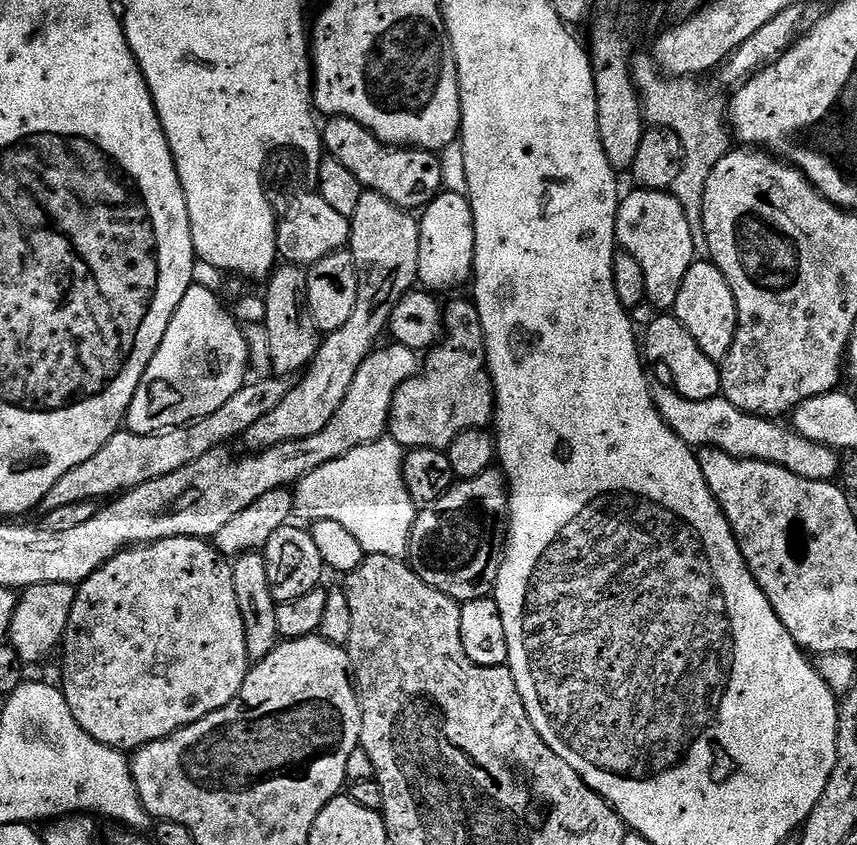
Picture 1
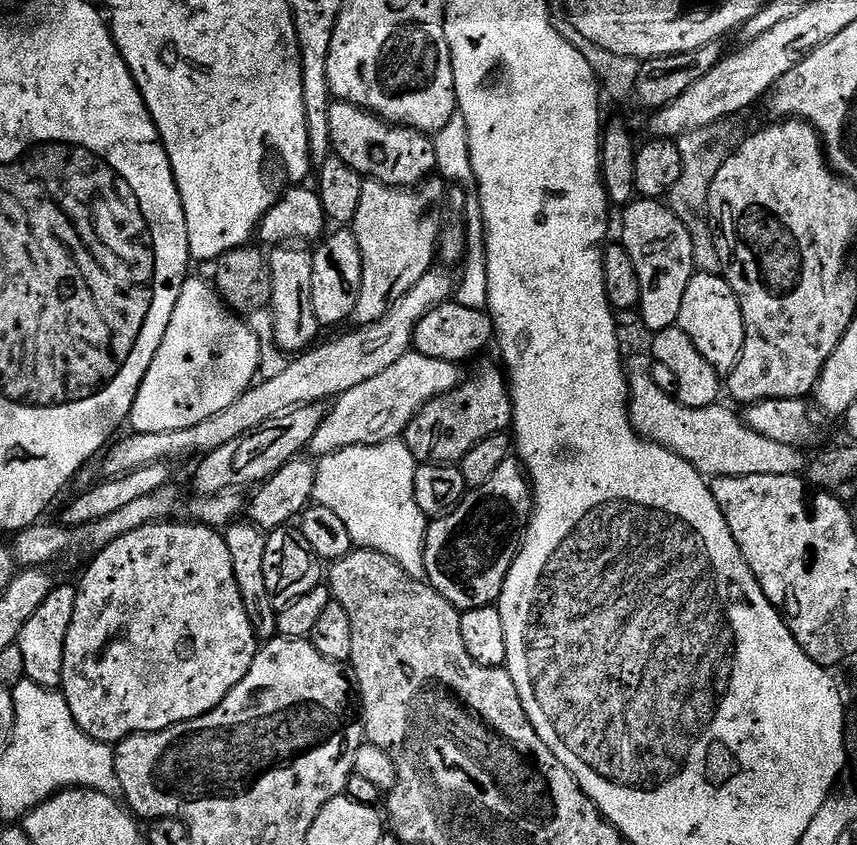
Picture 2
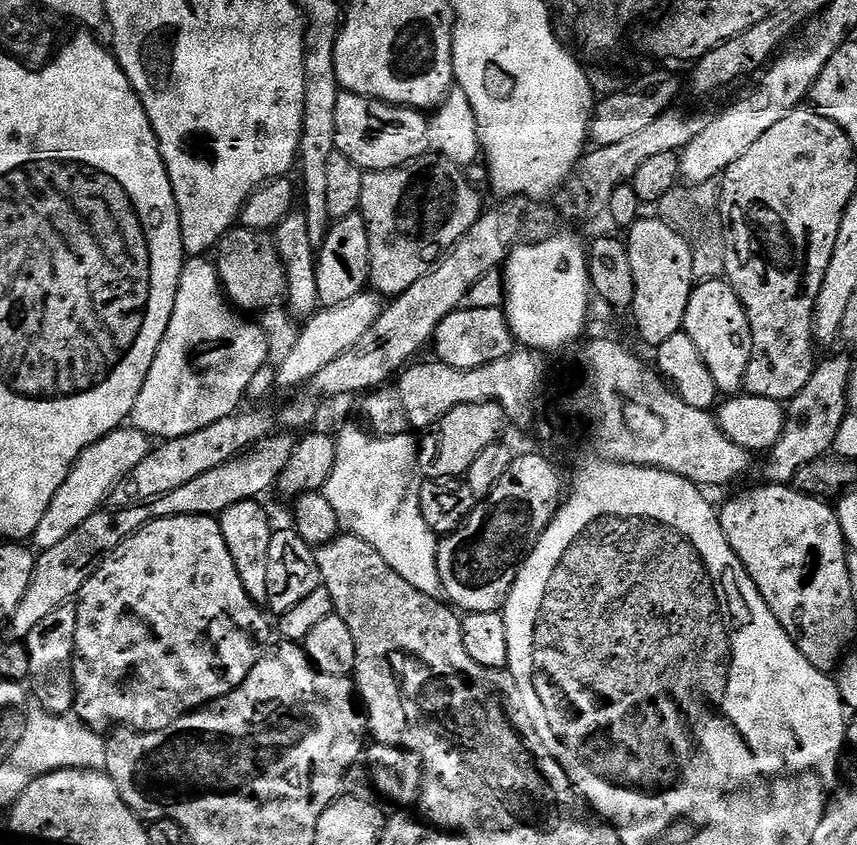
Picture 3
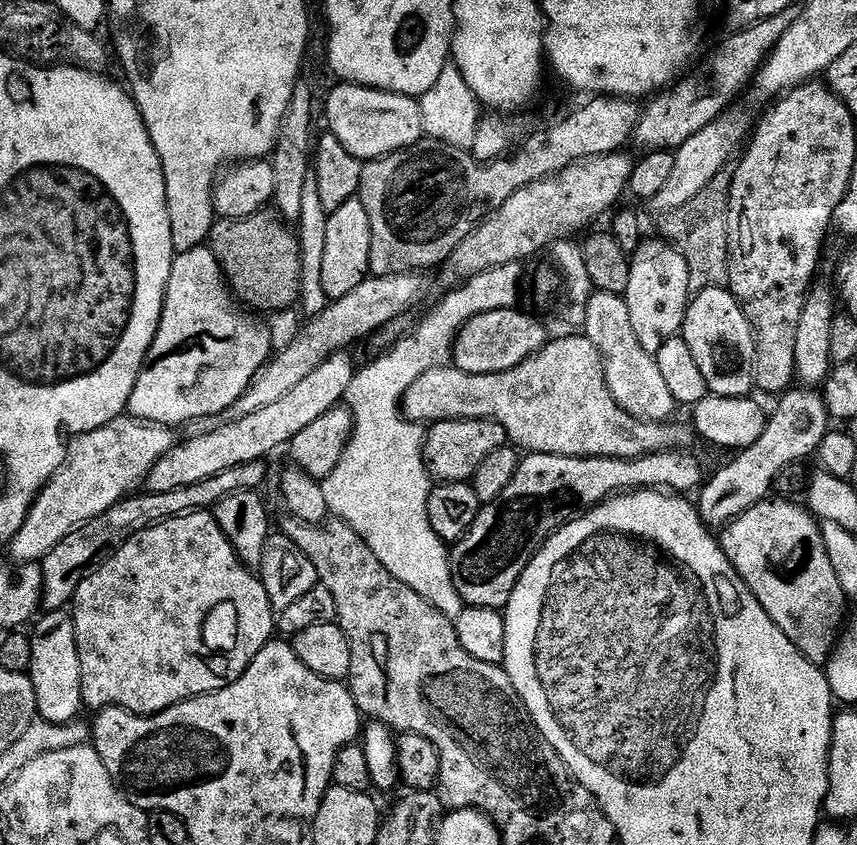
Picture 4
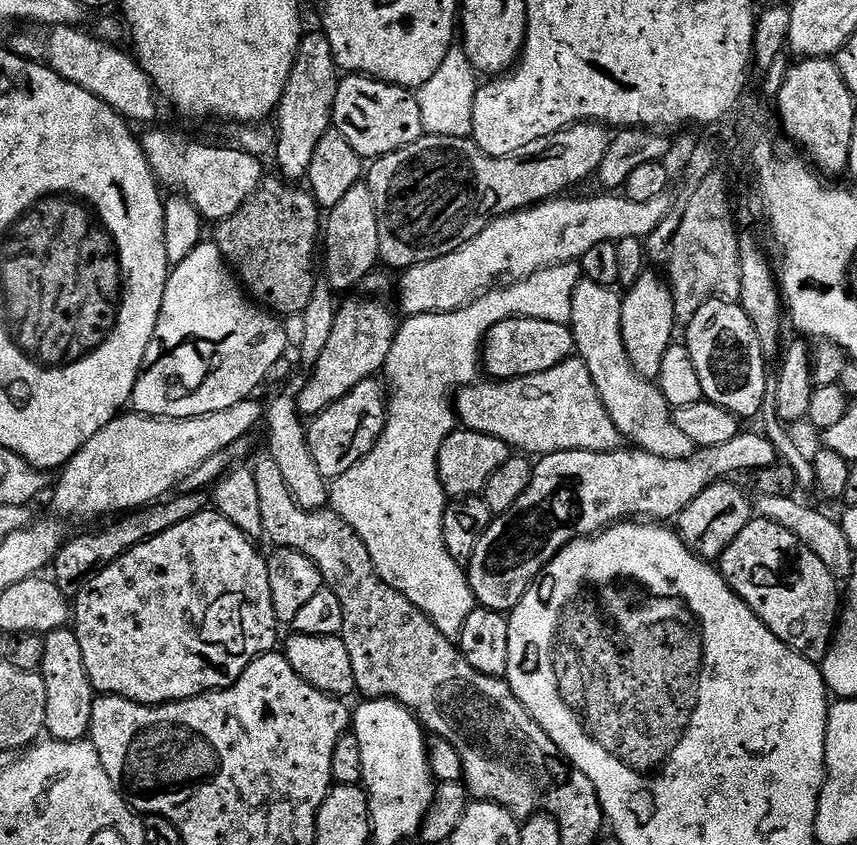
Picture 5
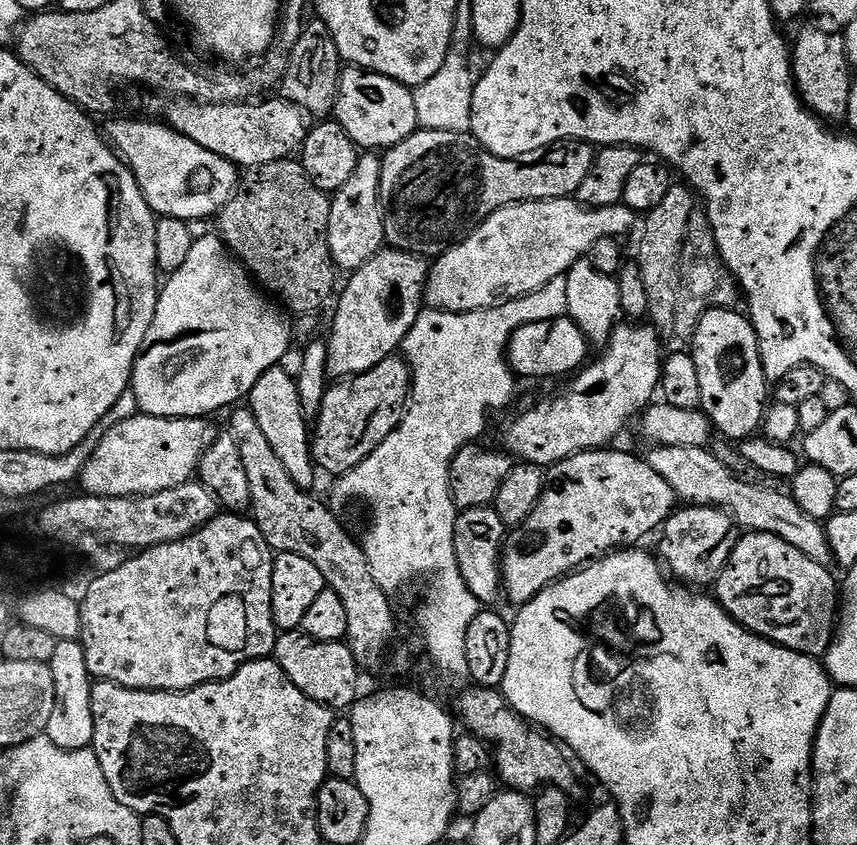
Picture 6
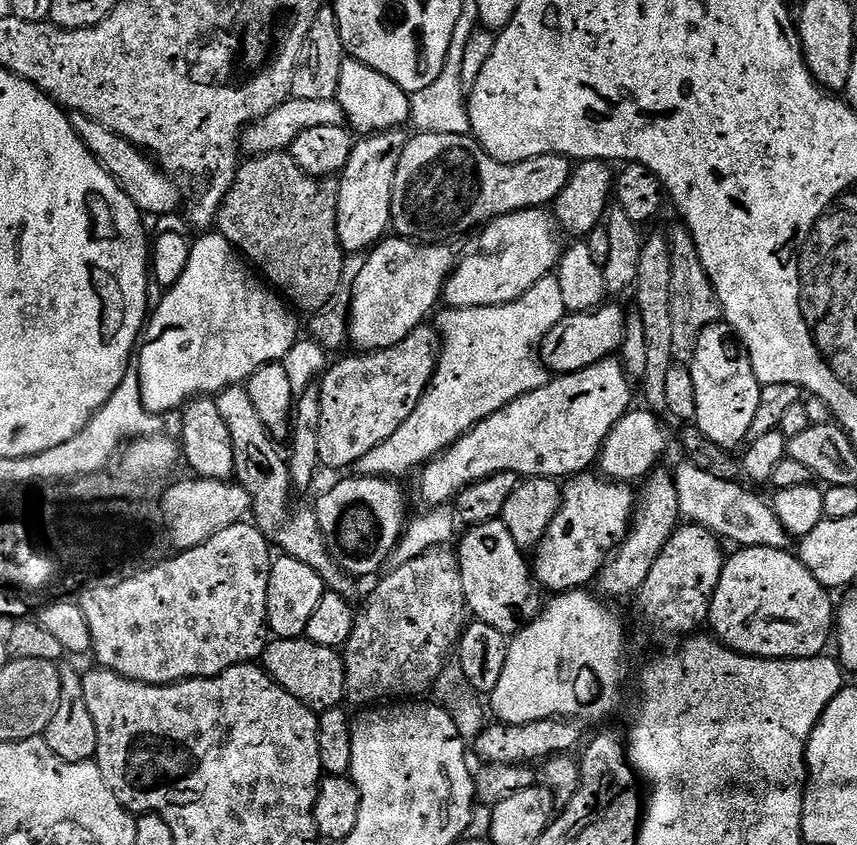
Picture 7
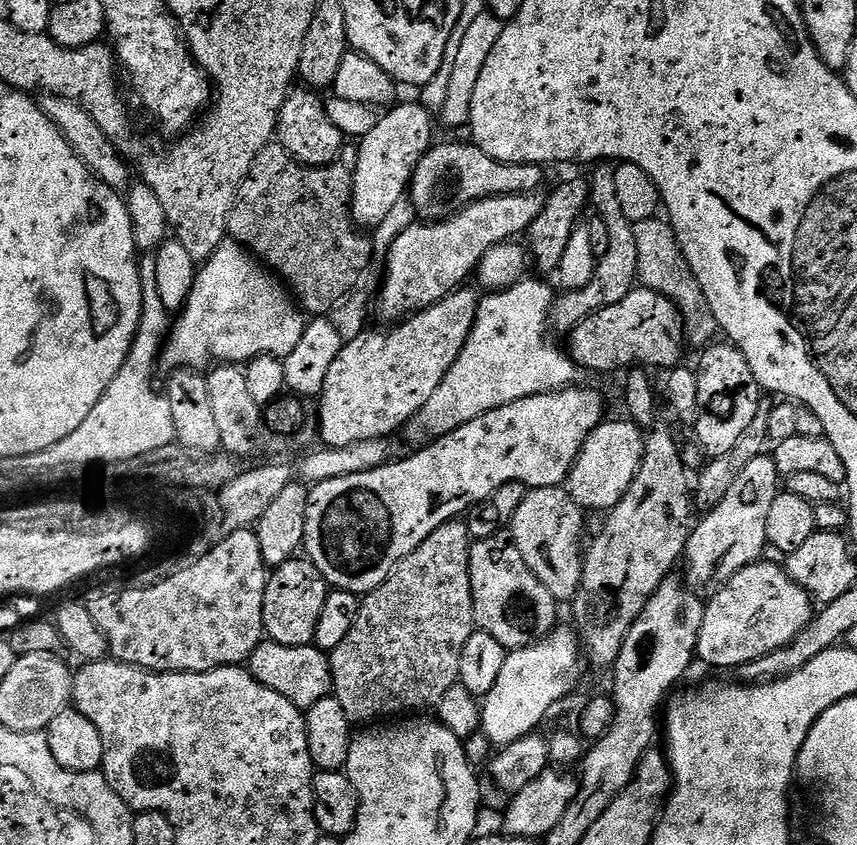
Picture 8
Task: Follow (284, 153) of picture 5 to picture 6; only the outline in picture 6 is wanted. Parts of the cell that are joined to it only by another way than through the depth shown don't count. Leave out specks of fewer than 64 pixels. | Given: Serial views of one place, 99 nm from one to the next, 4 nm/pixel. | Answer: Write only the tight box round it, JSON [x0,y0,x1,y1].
[282,18,342,118]

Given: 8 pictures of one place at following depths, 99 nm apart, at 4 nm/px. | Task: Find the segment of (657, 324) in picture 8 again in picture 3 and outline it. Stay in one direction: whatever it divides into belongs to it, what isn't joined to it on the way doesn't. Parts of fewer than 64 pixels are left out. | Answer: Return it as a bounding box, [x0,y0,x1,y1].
[430,306,514,370]

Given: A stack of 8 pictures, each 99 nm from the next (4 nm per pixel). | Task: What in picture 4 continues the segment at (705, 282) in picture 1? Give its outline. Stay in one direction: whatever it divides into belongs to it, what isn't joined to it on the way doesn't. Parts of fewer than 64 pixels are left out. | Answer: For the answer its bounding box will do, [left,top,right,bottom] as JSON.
[682,286,756,398]

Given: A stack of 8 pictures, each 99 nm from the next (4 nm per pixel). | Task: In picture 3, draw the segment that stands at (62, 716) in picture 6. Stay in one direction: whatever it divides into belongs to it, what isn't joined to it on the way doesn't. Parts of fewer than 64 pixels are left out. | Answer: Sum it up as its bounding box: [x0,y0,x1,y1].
[26,603,77,716]

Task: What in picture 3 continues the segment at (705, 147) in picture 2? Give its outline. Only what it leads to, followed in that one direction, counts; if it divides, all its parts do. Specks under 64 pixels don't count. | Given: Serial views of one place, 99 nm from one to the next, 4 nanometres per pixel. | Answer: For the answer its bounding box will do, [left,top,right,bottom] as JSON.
[658,180,726,284]

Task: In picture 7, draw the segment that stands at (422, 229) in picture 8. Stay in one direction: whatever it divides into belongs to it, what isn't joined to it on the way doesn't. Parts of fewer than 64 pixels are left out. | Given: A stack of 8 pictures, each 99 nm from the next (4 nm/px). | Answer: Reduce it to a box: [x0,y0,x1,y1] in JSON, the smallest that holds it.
[348,238,458,350]

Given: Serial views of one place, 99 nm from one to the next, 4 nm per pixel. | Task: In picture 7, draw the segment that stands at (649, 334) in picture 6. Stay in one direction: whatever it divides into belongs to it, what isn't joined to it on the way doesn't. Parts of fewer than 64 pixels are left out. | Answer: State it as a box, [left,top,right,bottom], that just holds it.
[420,359,633,506]

